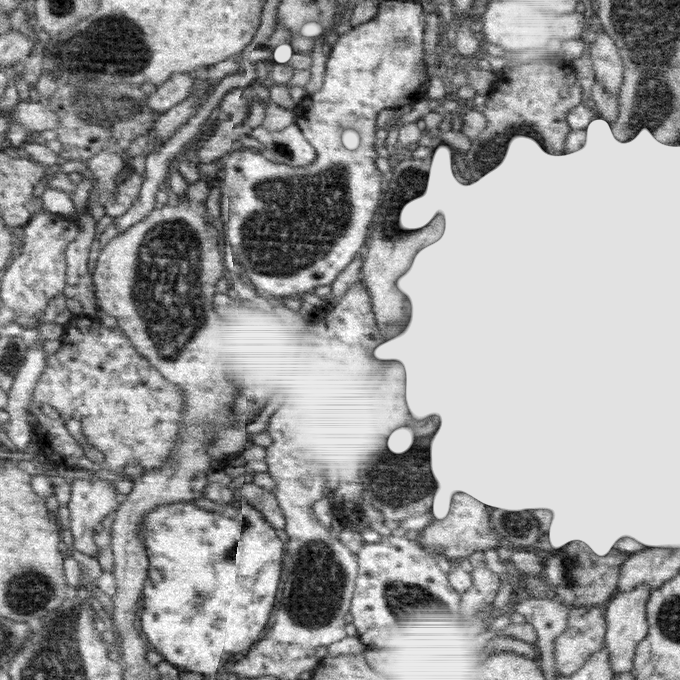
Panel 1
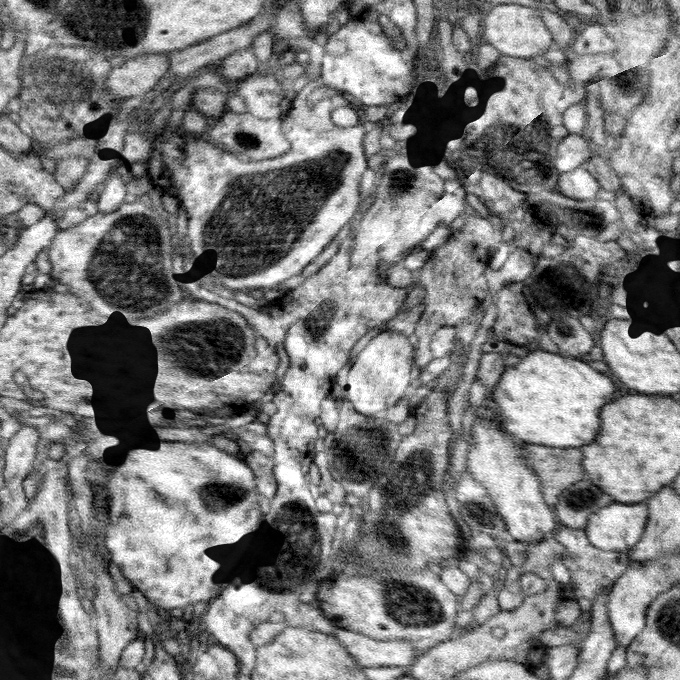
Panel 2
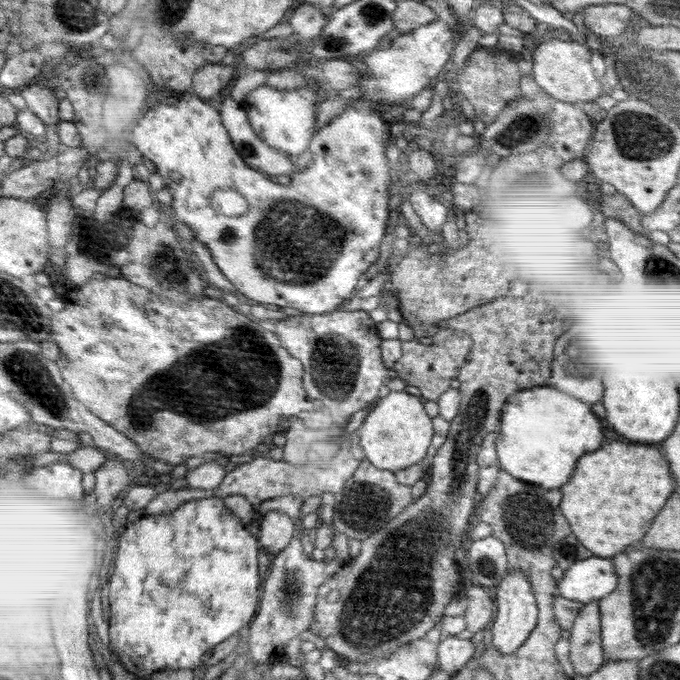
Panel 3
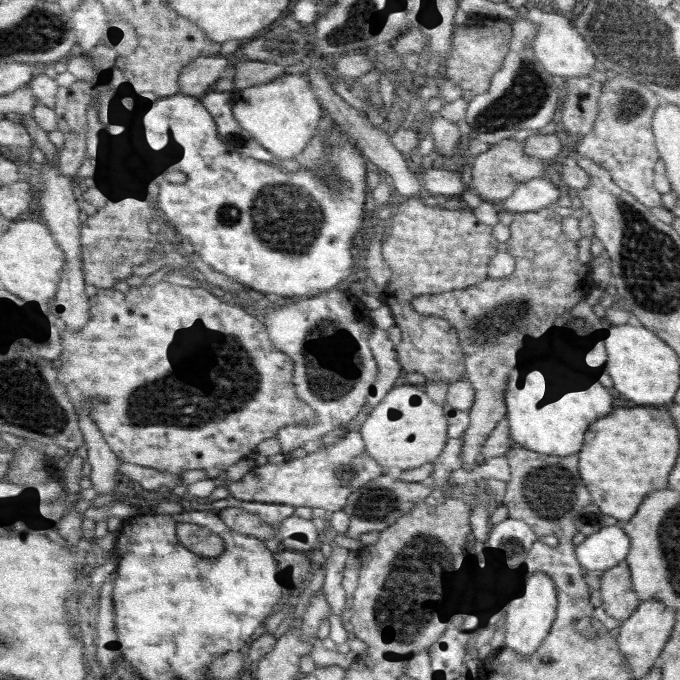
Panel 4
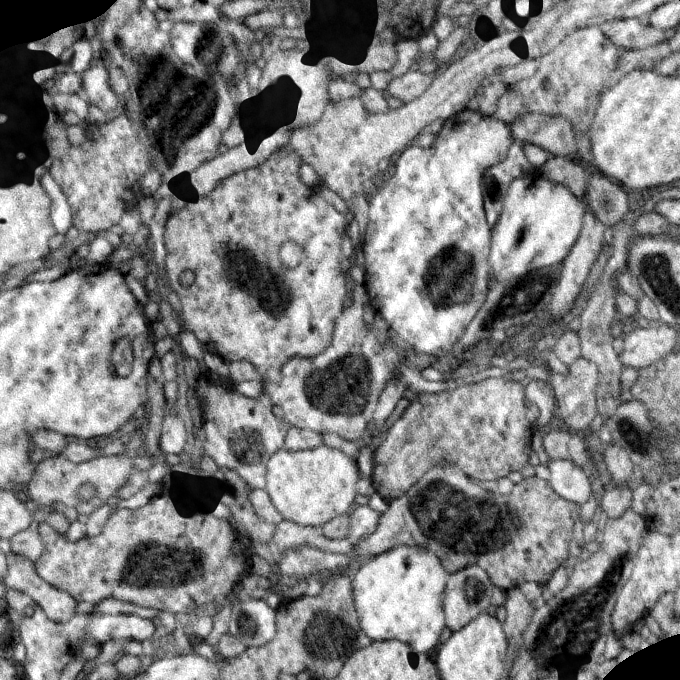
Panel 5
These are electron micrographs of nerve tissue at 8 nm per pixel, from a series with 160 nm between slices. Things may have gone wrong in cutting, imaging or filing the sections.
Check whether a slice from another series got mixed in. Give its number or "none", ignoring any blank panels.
none

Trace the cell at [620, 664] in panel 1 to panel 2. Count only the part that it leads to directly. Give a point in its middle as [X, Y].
[630, 597]

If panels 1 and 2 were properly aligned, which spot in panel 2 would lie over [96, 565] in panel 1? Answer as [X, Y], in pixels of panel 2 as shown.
[57, 477]

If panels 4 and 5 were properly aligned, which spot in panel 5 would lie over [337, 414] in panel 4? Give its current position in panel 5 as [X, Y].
[296, 413]

